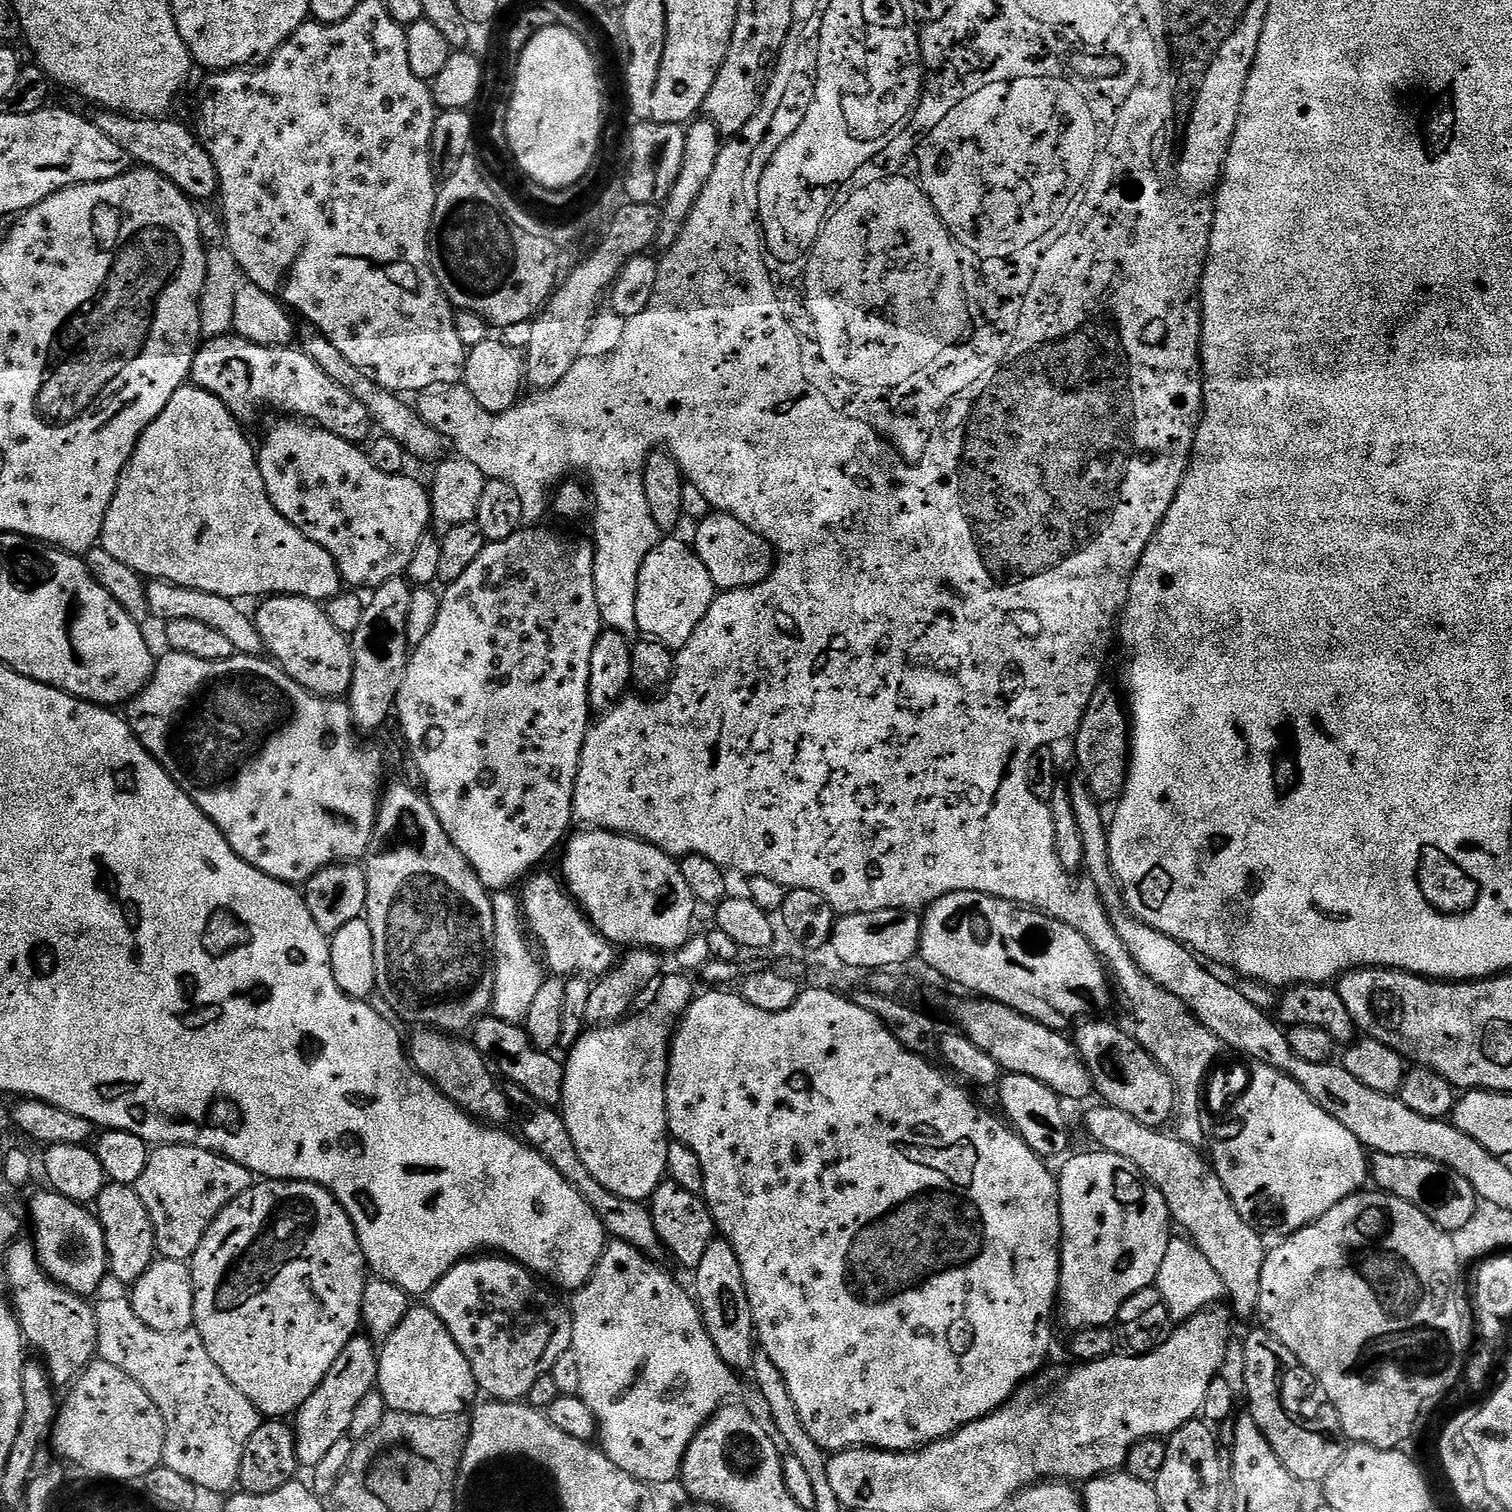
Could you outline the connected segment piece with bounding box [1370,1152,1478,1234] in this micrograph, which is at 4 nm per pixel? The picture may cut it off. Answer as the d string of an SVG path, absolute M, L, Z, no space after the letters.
M1375 1153L1370 1160L1370 1180L1379 1191L1402 1198L1402 1202L1410 1202L1410 1206L1422 1210L1430 1222L1449 1234L1462 1230L1462 1226L1470 1222L1478 1203L1474 1186L1470 1186L1462 1174L1454 1174L1454 1170L1430 1162L1430 1158Z

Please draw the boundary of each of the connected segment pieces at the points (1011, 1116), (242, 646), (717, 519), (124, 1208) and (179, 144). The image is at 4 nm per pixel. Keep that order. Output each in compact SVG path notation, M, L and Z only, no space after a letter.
M1005 1073L996 1087L996 1094L1004 1110L1003 1115L1037 1156L1044 1160L1065 1155L1070 1144L1070 1132L1062 1110L1063 1103L1056 1092L1044 1083L1025 1075Z
M151 580L147 583L147 608L149 615L161 624L186 620L210 626L218 634L222 634L222 638L226 638L226 642L230 642L230 646L239 655L260 656L265 651L255 621L249 615L247 617L235 601L222 598L221 595L180 587L174 583L167 583L165 580Z
M712 510L705 520L695 525L695 528L694 551L702 566L706 566L718 590L733 592L739 588L753 588L772 573L774 563L772 546L761 536L754 534L754 530L742 526L738 518Z
M108 1182L99 1198L94 1201L94 1211L106 1234L111 1279L121 1280L125 1286L135 1284L138 1278L142 1278L142 1274L146 1274L146 1270L158 1256L154 1226L150 1222L146 1206L142 1206L142 1198L138 1198L133 1185Z
M97 111L94 122L110 142L118 142L122 150L132 157L137 165L151 168L162 174L180 189L189 200L199 202L217 195L216 171L214 162L197 133L191 127L179 124L173 118L141 118L129 116L122 112Z

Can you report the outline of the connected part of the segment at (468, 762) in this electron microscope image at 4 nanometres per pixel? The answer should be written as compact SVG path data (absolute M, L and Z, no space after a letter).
M536 526L525 527L502 542L485 543L482 554L474 558L474 563L465 570L462 578L458 578L443 589L438 618L430 629L430 635L411 649L405 678L394 709L395 715L397 717L400 715L400 728L404 731L404 740L412 751L412 760L416 763L421 778L424 779L423 791L434 814L438 814L438 822L442 830L446 830L452 845L464 855L466 862L478 874L485 888L493 893L511 889L514 886L511 884L519 885L529 873L539 869L543 865L540 863L556 847L557 849L561 847L562 841L569 835L568 827L573 827L574 786L578 778L582 746L588 737L590 727L590 719L588 720L590 654L594 654L594 642L598 642L602 631L598 614L598 598L594 594L596 549L593 541L571 540L570 537L559 536L548 528L532 527Z

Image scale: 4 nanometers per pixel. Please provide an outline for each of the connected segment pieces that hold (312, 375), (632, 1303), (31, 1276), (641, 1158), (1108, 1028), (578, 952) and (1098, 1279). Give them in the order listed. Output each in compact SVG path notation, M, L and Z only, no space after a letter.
M235 334L204 340L196 349L190 380L217 396L241 422L247 422L259 408L272 407L276 414L311 421L357 446L369 439L368 431L374 428L366 408L348 390L322 374L299 346L267 348Z
M612 1240L588 1284L570 1300L571 1351L578 1354L578 1371L582 1373L579 1397L594 1414L599 1447L618 1470L626 1470L626 1474L649 1486L668 1484L679 1477L686 1450L701 1426L742 1392L736 1377L739 1375L722 1362L689 1289L687 1292L656 1264L640 1249Z
M17 1238L7 1245L4 1256L4 1276L12 1287L11 1303L16 1310L16 1317L24 1331L24 1338L33 1349L41 1352L43 1365L48 1369L51 1383L56 1386L71 1385L80 1373L97 1359L98 1356L98 1322L95 1307L85 1297L74 1294L69 1288L64 1288L58 1281L48 1275L40 1265L40 1255L36 1253L36 1245L31 1239Z
M629 1015L618 1024L609 1024L607 1028L589 1027L584 1035L578 1038L578 1042L567 1053L568 1060L564 1064L564 1098L562 1101L562 1115L566 1122L566 1130L570 1130L570 1138L574 1138L574 1150L578 1158L594 1174L594 1178L606 1190L618 1194L627 1200L647 1201L654 1194L658 1185L664 1183L668 1167L666 1166L666 1154L670 1143L668 1131L668 1103L666 1102L666 1086L668 1085L668 1049L670 1047L670 1028L659 1024L652 1016Z
M1108 1018L1085 1019L1075 1029L1077 1032L1074 1035L1076 1050L1088 1067L1095 1095L1100 1095L1107 1107L1122 1110L1122 1114L1130 1114L1130 1118L1142 1122L1142 1126L1163 1129L1164 1123L1167 1120L1169 1123L1176 1114L1174 1082L1136 1041L1131 1031L1123 1032L1118 1025L1104 1019Z
M544 871L527 877L523 885L522 913L531 939L536 944L540 943L538 952L547 971L561 978L599 978L611 972L614 967L613 945L590 923L580 905L569 896L561 877Z
M1091 1150L1092 1152L1080 1152L1077 1156L1069 1155L1064 1164L1064 1169L1058 1172L1058 1183L1060 1185L1060 1226L1062 1229L1062 1251L1060 1254L1060 1290L1058 1293L1058 1316L1069 1324L1069 1329L1079 1330L1081 1328L1102 1328L1111 1325L1117 1319L1120 1308L1134 1294L1137 1294L1143 1288L1151 1288L1156 1283L1156 1275L1162 1266L1162 1258L1166 1258L1166 1250L1170 1233L1168 1233L1168 1224L1170 1217L1166 1198L1156 1189L1152 1183L1145 1178L1126 1158L1122 1158L1113 1152L1103 1150Z

